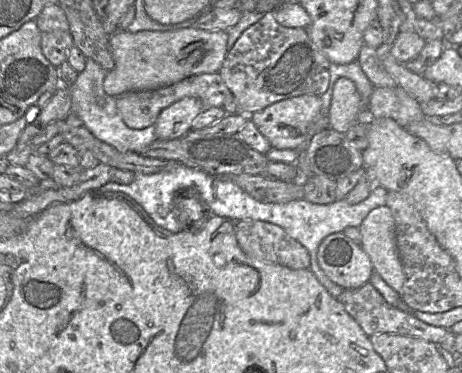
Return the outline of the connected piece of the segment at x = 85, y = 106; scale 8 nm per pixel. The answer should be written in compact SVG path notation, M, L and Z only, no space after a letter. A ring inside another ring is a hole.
M87 58L85 69L78 74L77 80L69 88L71 95L71 112L75 113L84 123L85 127L100 141L105 142L119 152L137 152L147 148L157 140L154 125L145 129L131 129L122 120L114 96L108 95L103 87L103 80L107 72L93 59ZM89 74L96 82L90 82Z

